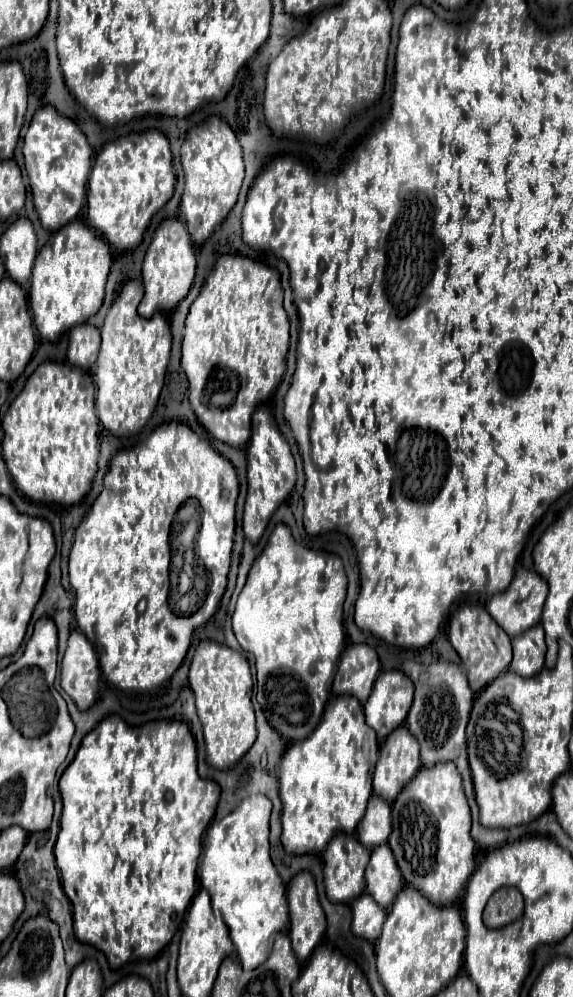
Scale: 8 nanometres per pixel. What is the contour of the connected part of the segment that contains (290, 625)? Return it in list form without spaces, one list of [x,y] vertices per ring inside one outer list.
[[[278,524],[268,538],[264,552],[256,558],[246,586],[242,588],[236,610],[232,616],[232,628],[240,646],[256,656],[258,694],[256,700],[262,706],[272,728],[286,740],[298,742],[308,738],[324,712],[328,690],[344,650],[344,626],[342,604],[346,598],[346,574],[342,560],[334,554],[316,552],[300,546],[286,524]]]

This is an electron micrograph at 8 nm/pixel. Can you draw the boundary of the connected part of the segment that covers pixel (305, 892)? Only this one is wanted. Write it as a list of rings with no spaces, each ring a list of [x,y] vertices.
[[[308,872],[298,874],[288,888],[288,906],[290,906],[290,940],[294,954],[300,962],[306,962],[316,946],[324,940],[326,916],[318,902],[314,878]]]

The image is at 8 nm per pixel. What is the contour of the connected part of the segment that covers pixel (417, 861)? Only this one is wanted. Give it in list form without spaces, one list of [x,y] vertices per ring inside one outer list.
[[[446,762],[422,768],[414,776],[414,782],[398,794],[398,802],[392,804],[392,820],[394,830],[388,846],[394,852],[404,882],[422,892],[438,908],[454,904],[476,868],[476,842],[470,838],[470,808],[456,766]]]

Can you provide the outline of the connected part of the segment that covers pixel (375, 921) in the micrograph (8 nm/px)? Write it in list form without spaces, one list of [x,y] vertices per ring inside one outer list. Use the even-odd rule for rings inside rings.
[[[362,894],[358,902],[352,902],[352,914],[354,914],[352,934],[368,942],[376,942],[378,934],[382,932],[382,922],[386,918],[386,912],[378,908],[378,904],[368,894]]]

